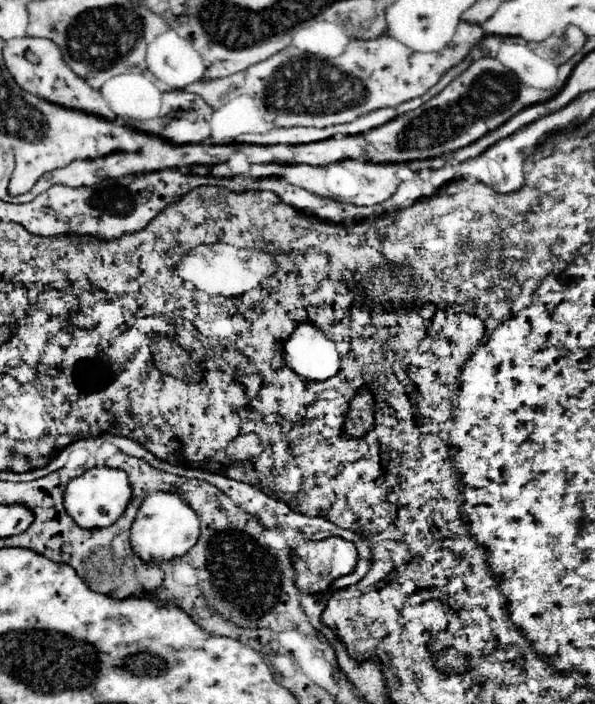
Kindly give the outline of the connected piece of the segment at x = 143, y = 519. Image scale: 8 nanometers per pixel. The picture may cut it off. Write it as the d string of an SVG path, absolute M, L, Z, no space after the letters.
M154 492L144 498L130 530L130 542L134 554L140 560L146 560L146 564L160 564L162 560L182 558L198 542L198 536L200 536L200 522L192 512L192 508L178 494L166 494L166 492Z

